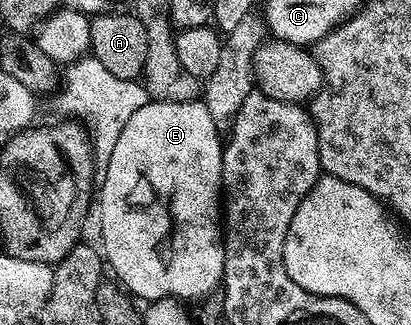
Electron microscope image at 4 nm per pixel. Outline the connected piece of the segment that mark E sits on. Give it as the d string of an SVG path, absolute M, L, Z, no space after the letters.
M149 101L126 121L126 129L118 133L118 141L114 145L114 153L110 153L107 163L103 164L104 180L98 183L98 207L100 203L100 239L104 242L102 255L107 266L117 275L115 278L137 300L151 301L153 299L173 296L181 301L199 301L210 291L219 286L224 277L224 232L222 230L222 184L224 182L224 148L222 137L216 133L218 125L207 113L203 101L194 103L157 103Z

